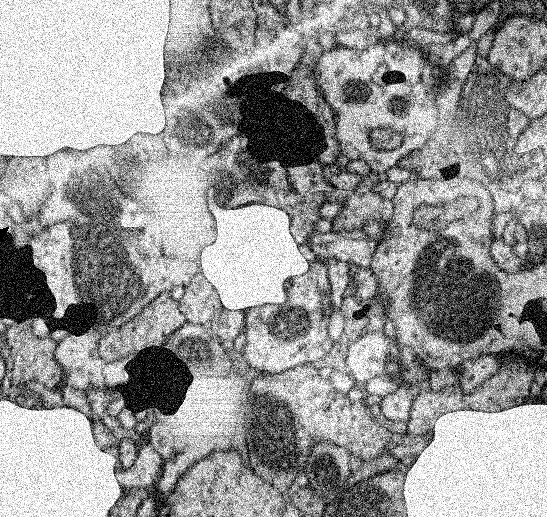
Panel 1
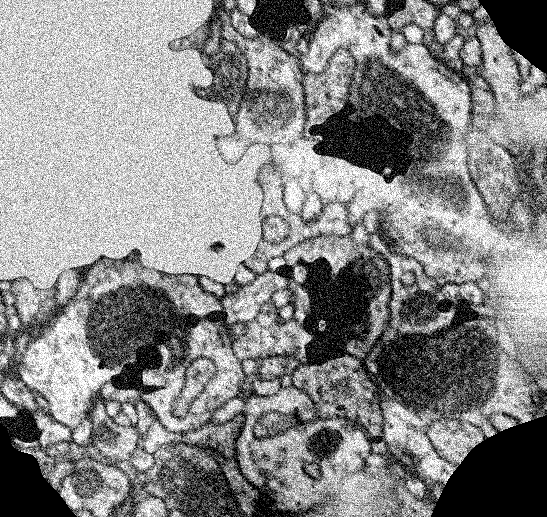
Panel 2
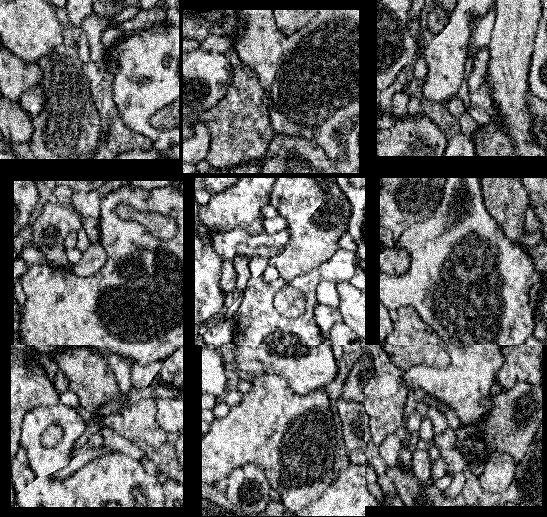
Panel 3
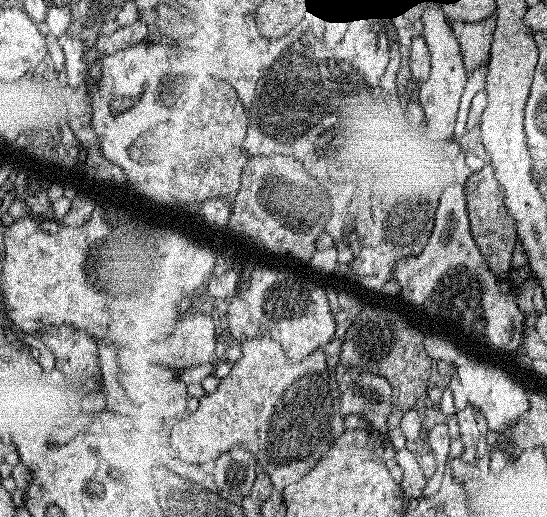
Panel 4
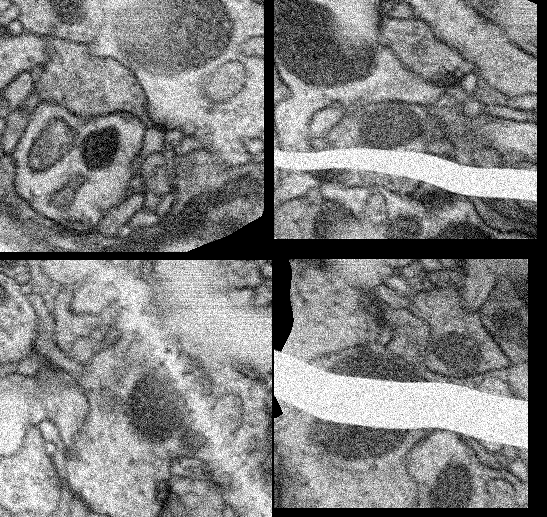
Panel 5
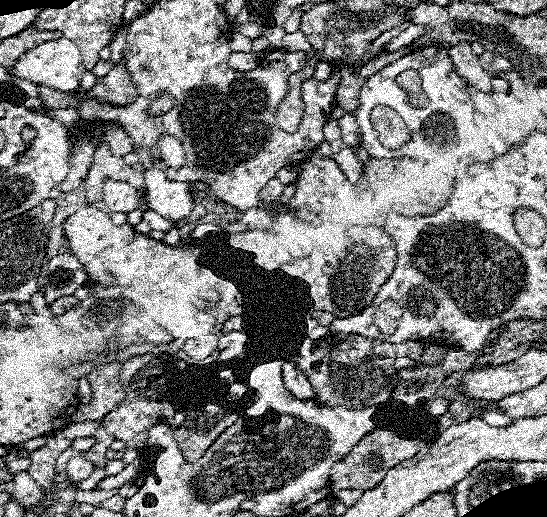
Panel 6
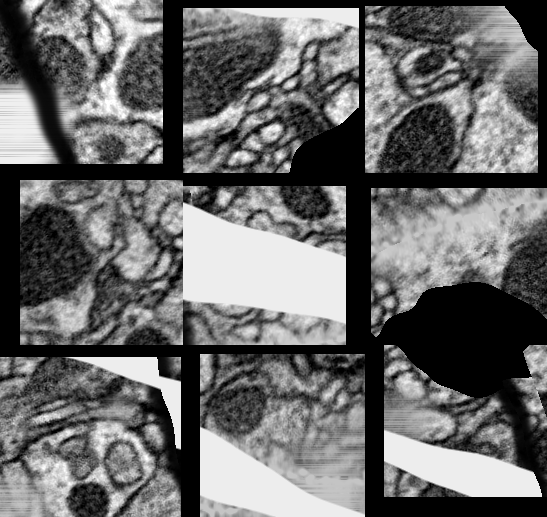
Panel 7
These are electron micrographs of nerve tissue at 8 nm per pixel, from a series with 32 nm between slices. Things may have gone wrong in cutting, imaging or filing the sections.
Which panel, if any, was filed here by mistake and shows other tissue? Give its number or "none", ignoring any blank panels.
none

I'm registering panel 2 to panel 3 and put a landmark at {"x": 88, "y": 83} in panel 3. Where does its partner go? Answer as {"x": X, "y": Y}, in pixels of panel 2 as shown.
{"x": 233, "y": 501}

